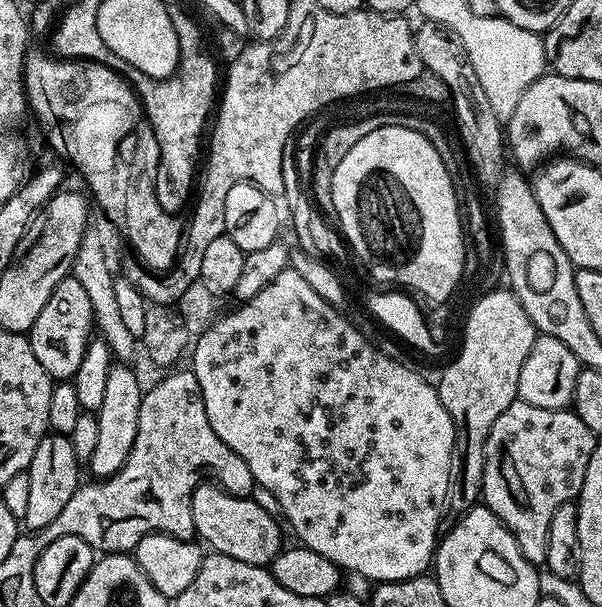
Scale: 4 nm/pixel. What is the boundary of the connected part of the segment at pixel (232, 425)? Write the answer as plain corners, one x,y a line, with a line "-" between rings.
286,270
271,282
271,286
263,286
263,290
259,290
259,294
255,294
255,298
238,303
236,306
238,308
235,309
234,312
229,312
226,316
221,317
218,315
216,319
210,323
206,331
196,337
195,343
191,348
191,356
193,352
191,371
193,371
195,378
199,382
199,390
203,394
203,406
207,410
207,422
211,422
211,430
215,430
215,434
219,434
219,438
223,438
223,442
227,442
227,446
231,446
231,450
235,450
235,454
239,454
239,458
243,458
243,462
247,462
254,481
261,484
267,490
271,490
271,494
275,494
275,502
279,502
279,506
281,507
280,515
283,517
283,520
285,516
286,521
284,520
284,523
286,525
289,523
290,526
293,527
294,534
301,539
298,541
300,541
304,547
315,550
315,554
323,554
323,558
331,558
331,562
335,562
337,567
345,572
363,574
368,580
374,582
406,580
412,576
420,576
428,573
431,565
434,563
435,553
439,543
439,533
442,531
441,512
443,516
447,508
451,454
455,446
455,426
453,425
453,419
451,418
451,414
447,414
447,410
439,398
436,387
434,387
432,383
428,384
415,369
408,368
405,364
400,364
395,357
388,356
385,352
380,352
347,317
340,316
340,314
337,313
340,311
338,311
334,305
323,302
323,298
319,298
319,294
315,294
315,290
311,290
311,286
307,286
307,282
303,282
303,278
298,272

